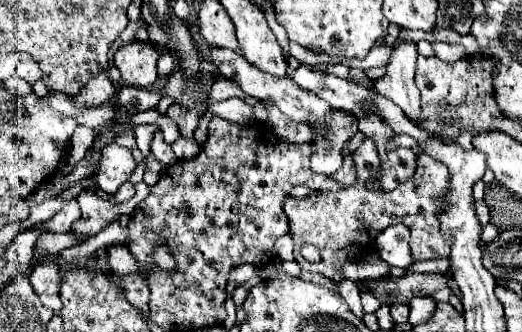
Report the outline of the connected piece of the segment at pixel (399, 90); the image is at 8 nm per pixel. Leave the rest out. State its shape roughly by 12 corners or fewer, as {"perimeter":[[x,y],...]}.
{"perimeter":[[397,42],[375,92],[393,100],[415,126],[421,94],[413,80],[415,42]]}

